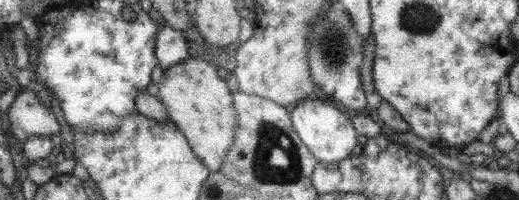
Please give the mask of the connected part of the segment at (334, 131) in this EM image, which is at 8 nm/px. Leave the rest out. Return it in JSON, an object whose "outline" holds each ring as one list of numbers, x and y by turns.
{"outline":[[308,99,290,108,292,123,301,140,309,151,322,162,342,162,356,154,359,147,359,133,347,112,341,112,341,106,327,102,325,99]]}

